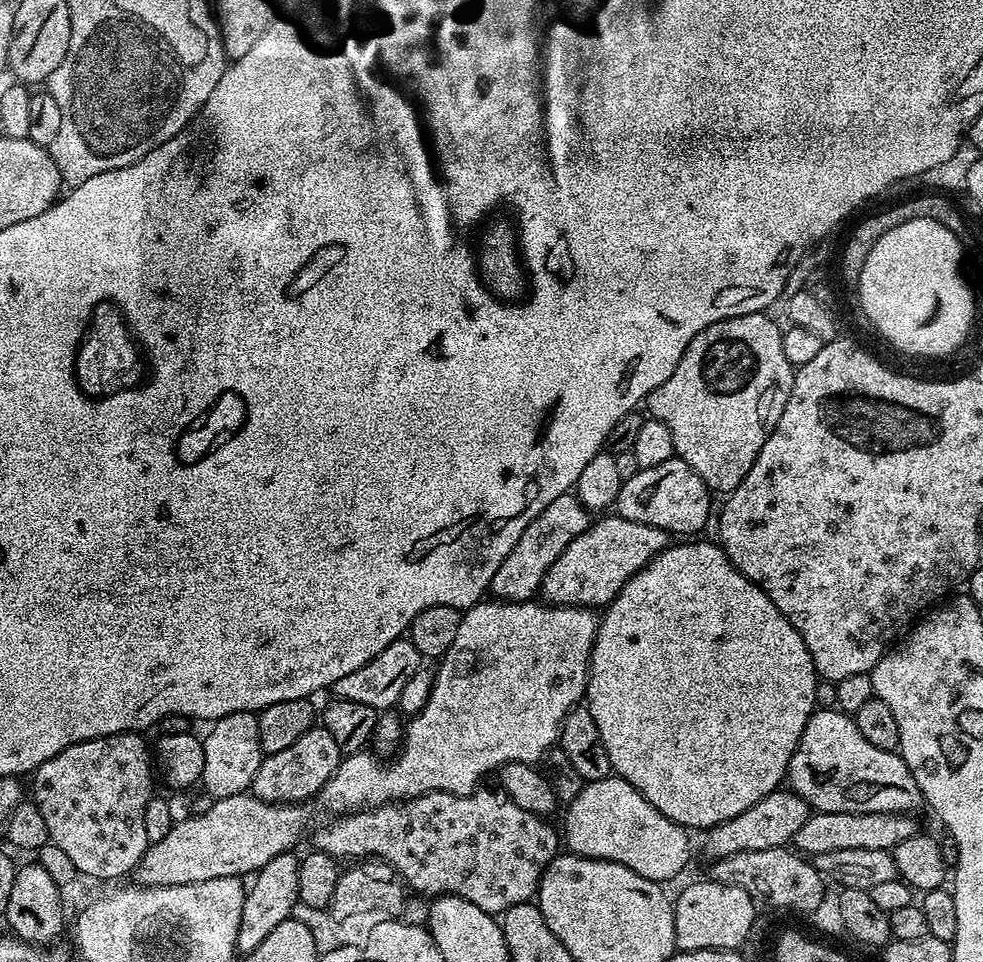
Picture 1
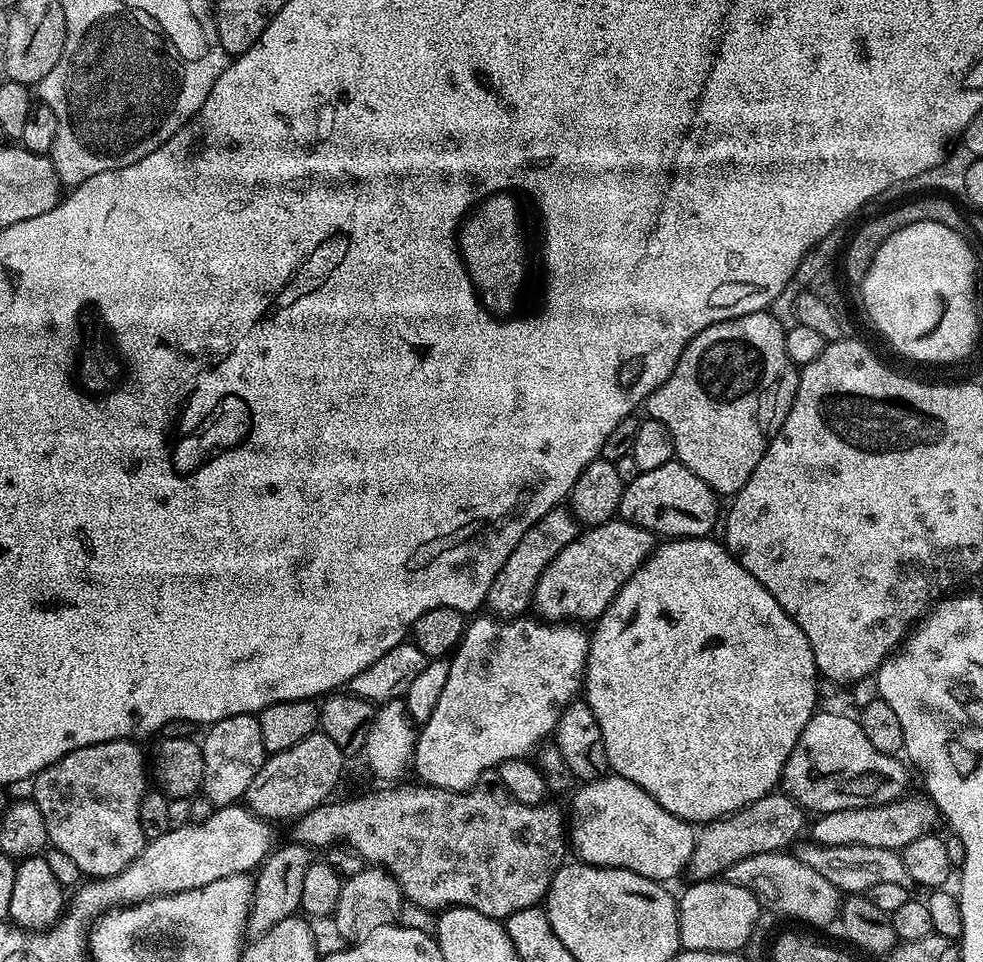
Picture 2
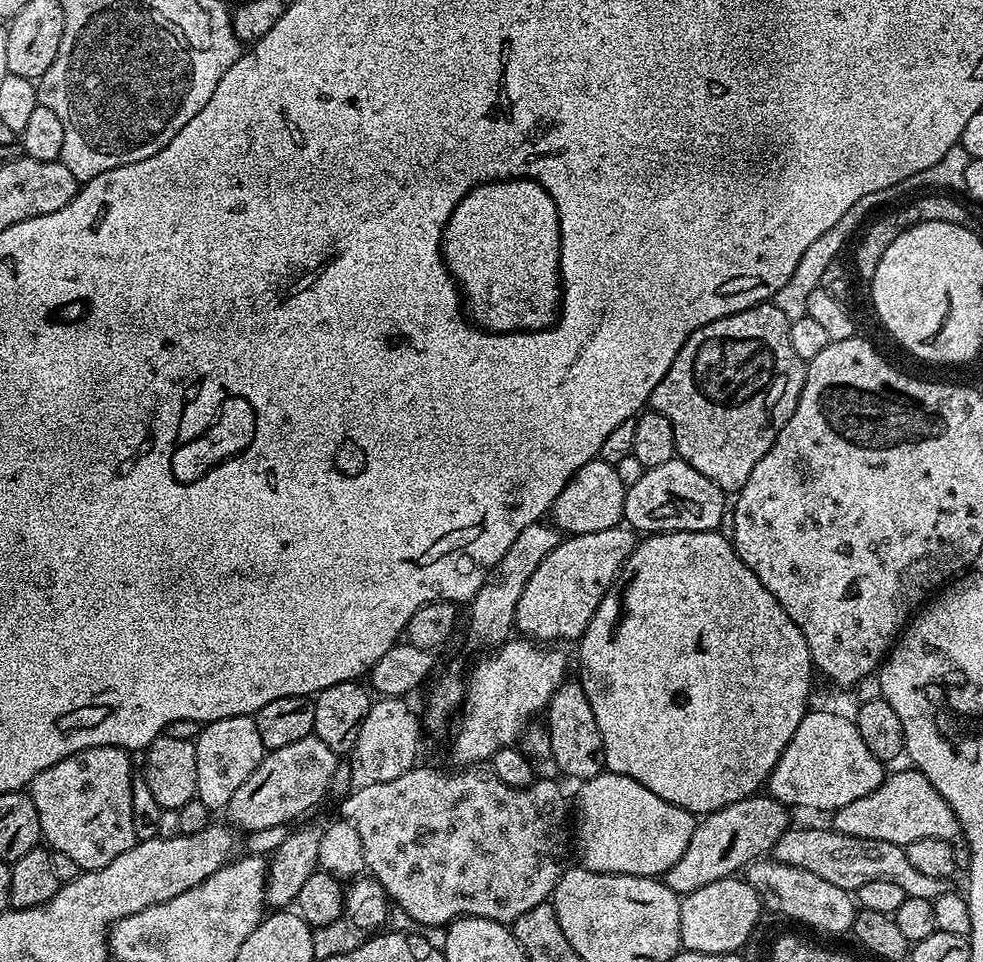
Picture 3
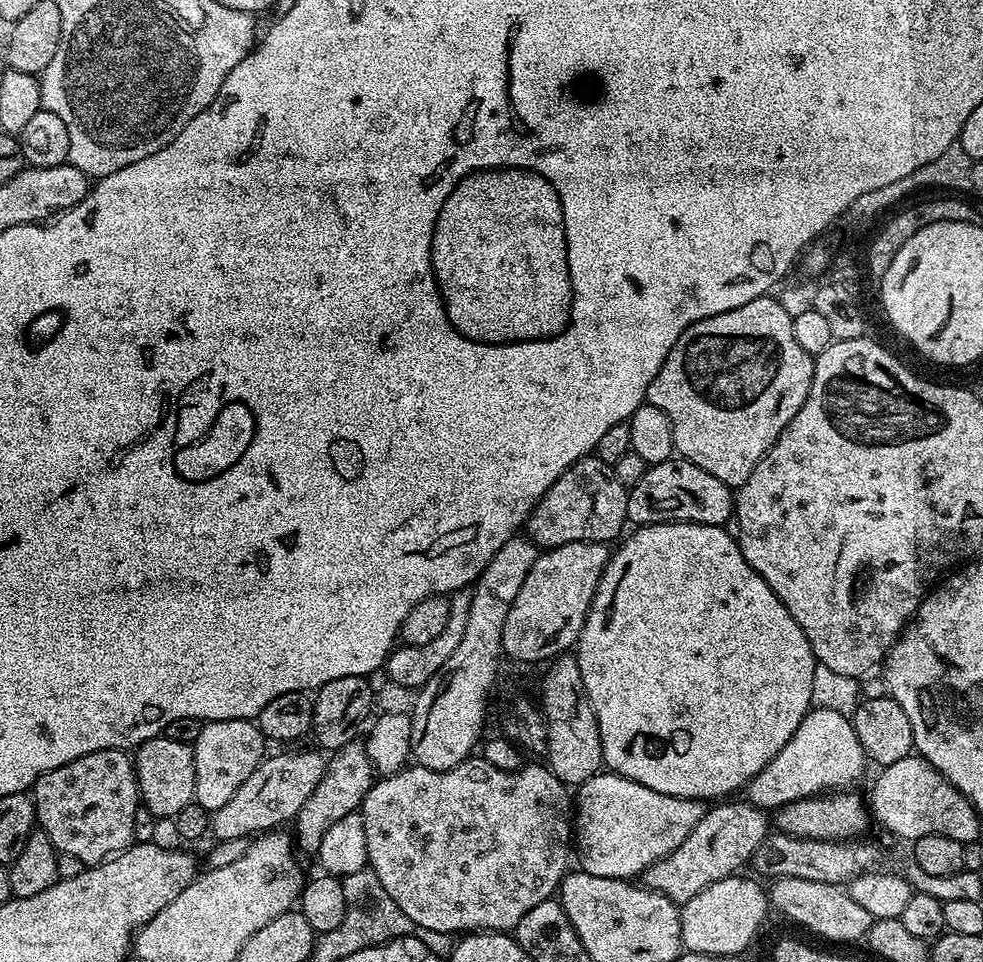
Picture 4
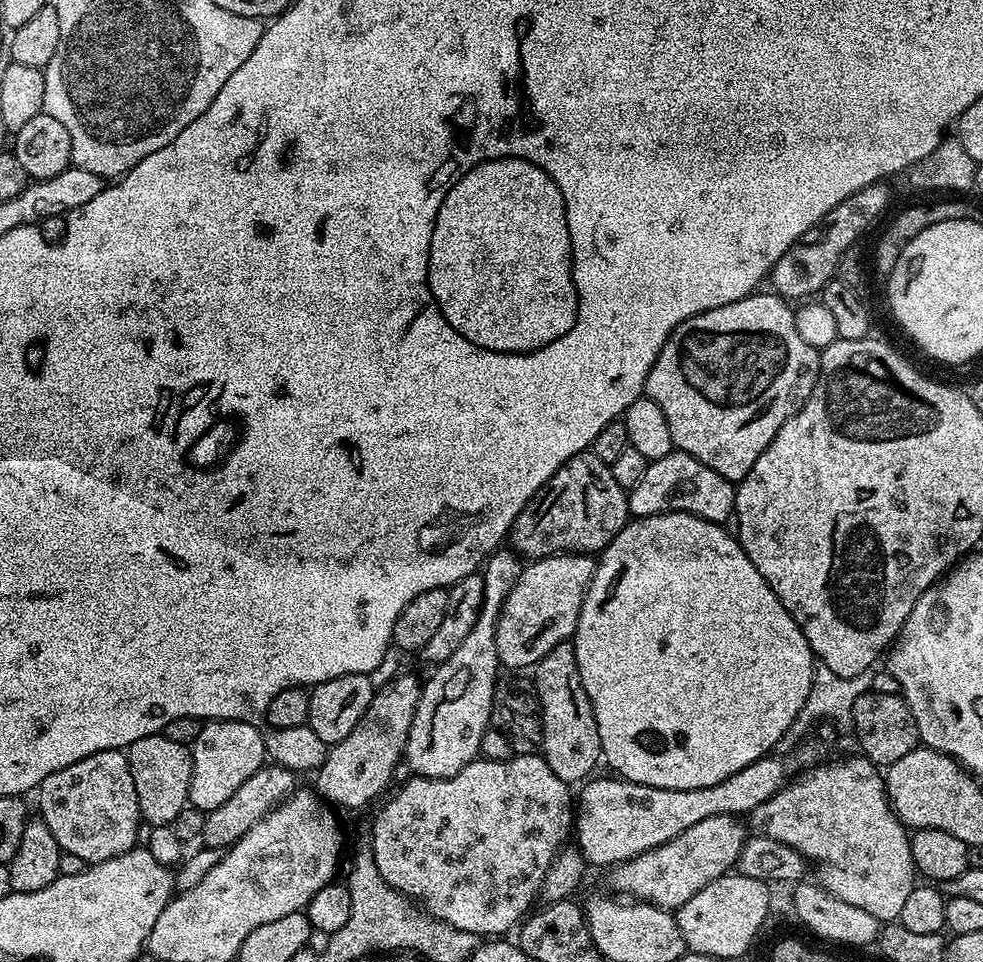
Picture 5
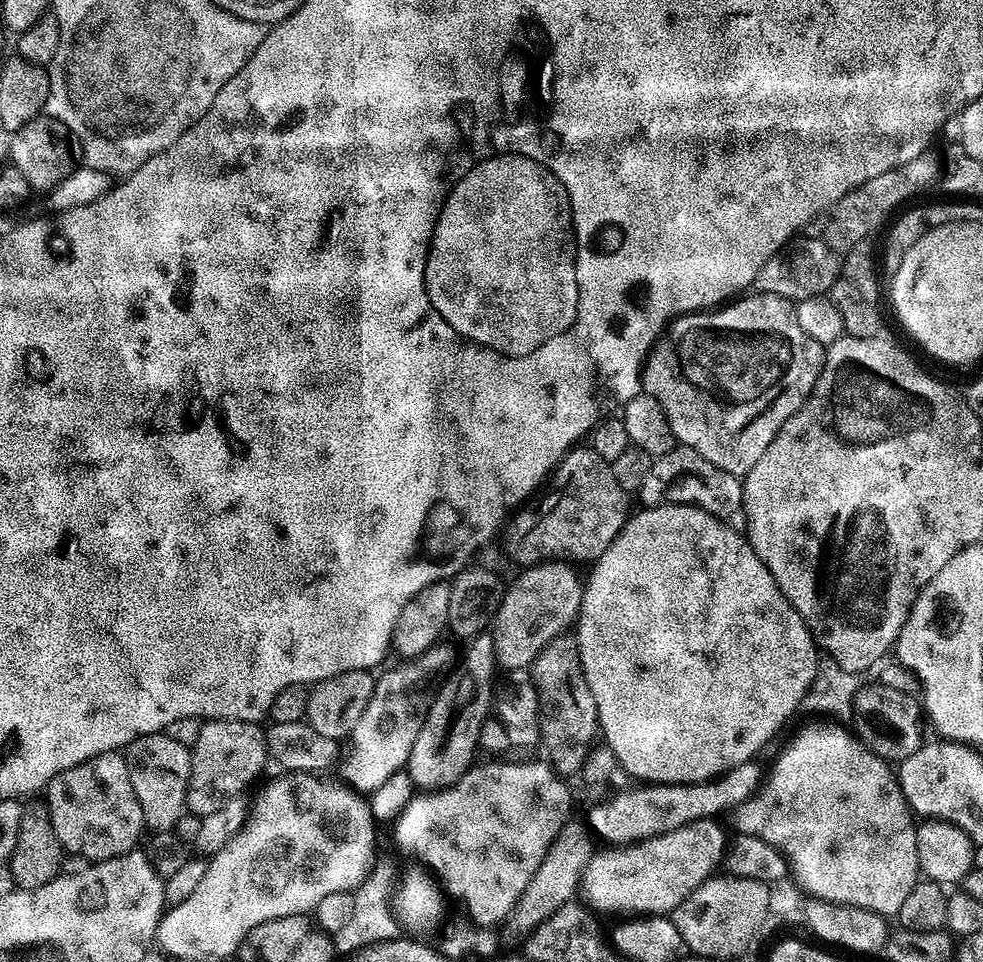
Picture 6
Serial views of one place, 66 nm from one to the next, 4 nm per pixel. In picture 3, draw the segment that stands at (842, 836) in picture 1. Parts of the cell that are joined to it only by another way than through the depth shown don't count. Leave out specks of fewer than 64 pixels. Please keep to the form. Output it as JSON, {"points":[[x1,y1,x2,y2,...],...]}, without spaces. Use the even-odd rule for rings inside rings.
{"points":[[907,771,896,772,893,776,892,773,885,775,878,790,866,794,866,798,858,798,858,802,850,802,831,813,832,831,850,834,854,838,874,838,882,842,894,842,901,846,907,846,910,842,918,842,918,838,942,838,949,842,955,841,955,836,959,837,962,831,960,822,954,814,954,810,946,802,946,798,942,798,942,794,938,794,938,790,934,790,932,783,921,772]]}

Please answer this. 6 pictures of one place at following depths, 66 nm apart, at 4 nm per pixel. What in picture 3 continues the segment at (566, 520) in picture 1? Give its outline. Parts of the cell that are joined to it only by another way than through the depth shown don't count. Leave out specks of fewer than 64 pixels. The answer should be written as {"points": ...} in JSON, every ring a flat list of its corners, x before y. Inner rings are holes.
{"points":[[537,522,526,526,526,530,522,530,522,534,514,538,510,550,506,550,506,554,502,554,499,562,488,571,488,576,482,582,478,594,470,602,469,608,472,609,468,612,468,632,472,635,474,643,481,644,484,650,495,650,513,635,518,598,522,598,522,590,526,590,526,582,530,582,530,574,538,570,538,562,542,562,542,558,546,558,546,554,550,554,550,550,554,550,560,544,561,539,560,529,548,522]]}

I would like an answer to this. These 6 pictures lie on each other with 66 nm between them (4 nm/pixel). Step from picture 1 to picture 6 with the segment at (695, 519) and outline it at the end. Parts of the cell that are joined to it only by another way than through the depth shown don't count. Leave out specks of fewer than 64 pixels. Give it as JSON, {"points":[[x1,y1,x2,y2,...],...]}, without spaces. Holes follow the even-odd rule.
{"points":[[677,446,664,456,655,457,647,465,647,472,638,489,640,504,689,504,706,510,712,516,729,518,744,507,744,486,741,477,726,470,718,470,714,462,702,458,698,450]]}

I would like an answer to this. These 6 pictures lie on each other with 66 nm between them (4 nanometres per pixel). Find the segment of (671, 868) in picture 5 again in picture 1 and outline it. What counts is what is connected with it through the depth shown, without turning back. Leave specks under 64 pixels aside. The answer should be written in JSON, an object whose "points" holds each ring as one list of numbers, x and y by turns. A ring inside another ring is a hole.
{"points":[[777,790,766,798,762,798,750,810,738,814,738,818,730,818,721,824,707,829,704,848,712,858,719,858,739,852,754,850,770,850,791,845,795,841,798,830,808,820,810,809,808,803,796,792]]}

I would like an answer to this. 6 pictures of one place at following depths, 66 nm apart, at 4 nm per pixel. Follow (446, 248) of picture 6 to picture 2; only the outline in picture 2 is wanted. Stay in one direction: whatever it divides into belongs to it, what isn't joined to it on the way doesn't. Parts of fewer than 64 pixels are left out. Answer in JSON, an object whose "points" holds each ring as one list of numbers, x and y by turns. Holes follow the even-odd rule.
{"points":[[493,194,480,201,471,209,470,215,461,223,458,229,458,251,460,259,464,262,464,267,468,270,468,277,472,279,472,287,476,289,483,305,493,314,508,314,512,307,516,304,516,299,520,296,520,291,524,288,524,279,528,276,528,248,524,245,524,236,520,232,516,232,520,228,520,208,516,205,516,200,512,194]]}

